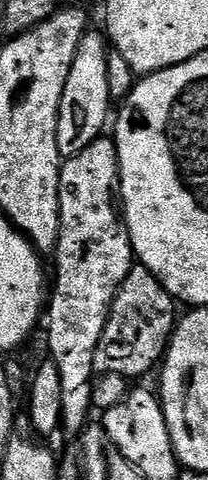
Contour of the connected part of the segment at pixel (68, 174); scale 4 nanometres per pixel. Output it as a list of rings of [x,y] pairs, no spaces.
[[[100,137],[94,139],[85,149],[81,149],[81,153],[77,153],[72,159],[66,160],[59,169],[59,244],[55,247],[53,258],[55,258],[55,279],[53,275],[53,286],[49,291],[49,302],[45,307],[45,327],[47,323],[47,352],[49,358],[55,362],[57,369],[61,372],[61,417],[63,418],[61,427],[65,432],[78,436],[83,428],[88,426],[90,415],[93,415],[91,398],[93,397],[93,389],[91,384],[95,375],[95,366],[93,365],[93,357],[97,353],[97,341],[101,341],[101,333],[105,333],[105,325],[109,321],[109,313],[113,301],[117,297],[117,293],[121,289],[121,281],[125,281],[125,277],[129,273],[129,269],[133,266],[133,252],[131,250],[131,234],[127,232],[126,222],[121,214],[121,207],[117,200],[120,198],[119,193],[119,154],[115,148],[114,138]]]

